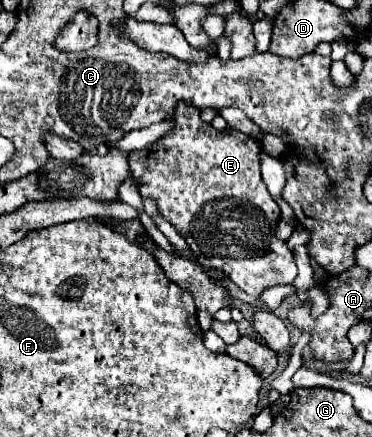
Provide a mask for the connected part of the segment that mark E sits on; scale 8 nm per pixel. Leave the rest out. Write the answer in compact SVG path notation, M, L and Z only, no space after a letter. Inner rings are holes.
M179 103L175 109L175 129L153 147L131 153L129 161L131 173L139 185L139 193L157 201L161 215L171 221L179 235L187 241L189 249L195 255L195 261L201 267L225 273L239 289L243 289L251 297L259 297L267 287L273 285L289 285L297 277L293 251L287 247L285 241L275 237L281 209L269 195L261 177L259 153L261 147L253 137L231 127L217 131L209 123L203 123L199 119L197 107ZM169 151L177 151L175 163L181 165L179 169L171 165Z

